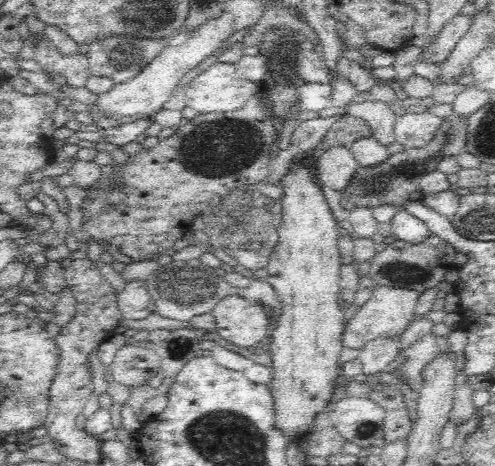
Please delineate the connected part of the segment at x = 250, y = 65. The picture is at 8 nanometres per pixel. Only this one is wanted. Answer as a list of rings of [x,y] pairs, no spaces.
[[[263,54],[246,55],[235,65],[217,60],[184,87],[184,103],[186,107],[198,112],[198,115],[240,111],[259,92],[259,86],[262,86],[267,74],[269,68]]]

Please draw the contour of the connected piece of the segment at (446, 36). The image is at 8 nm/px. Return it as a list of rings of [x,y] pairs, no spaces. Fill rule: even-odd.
[[[463,13],[457,14],[450,19],[450,22],[444,26],[438,42],[436,42],[436,48],[432,52],[422,52],[422,55],[418,60],[426,60],[427,62],[442,62],[452,52],[452,49],[456,46],[456,43],[465,36],[466,32],[470,30],[472,26],[473,17]],[[432,53],[430,60],[427,60],[425,54]]]

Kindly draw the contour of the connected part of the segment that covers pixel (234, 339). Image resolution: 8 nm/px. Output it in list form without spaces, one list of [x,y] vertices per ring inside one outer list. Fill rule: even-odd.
[[[238,294],[220,300],[212,314],[217,333],[234,346],[248,348],[270,334],[270,320],[264,307]]]

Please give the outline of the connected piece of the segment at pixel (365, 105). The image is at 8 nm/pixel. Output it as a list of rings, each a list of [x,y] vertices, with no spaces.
[[[366,102],[352,103],[350,108],[334,108],[330,106],[326,110],[319,112],[321,118],[331,118],[339,114],[349,114],[354,119],[364,121],[370,133],[381,144],[389,145],[395,142],[395,127],[397,116],[391,110],[391,106],[384,102]]]

